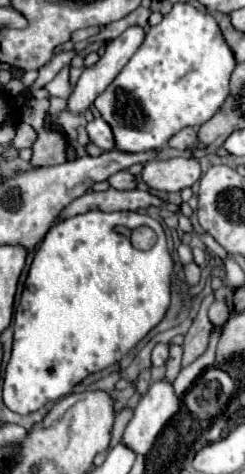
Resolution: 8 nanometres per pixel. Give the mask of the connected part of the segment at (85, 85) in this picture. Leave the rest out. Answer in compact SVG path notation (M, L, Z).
M129 27L123 35L107 43L105 55L93 67L87 67L75 83L67 99L67 111L73 115L83 115L117 77L117 73L127 65L129 57L139 49L143 39L143 27Z

